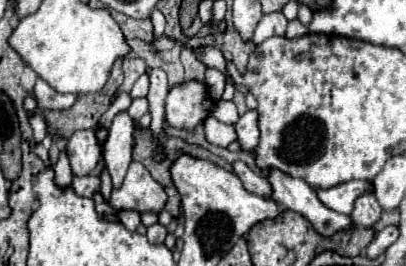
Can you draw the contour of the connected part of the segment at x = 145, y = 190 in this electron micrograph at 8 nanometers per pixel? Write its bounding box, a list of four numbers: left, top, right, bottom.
[110,161,168,215]

